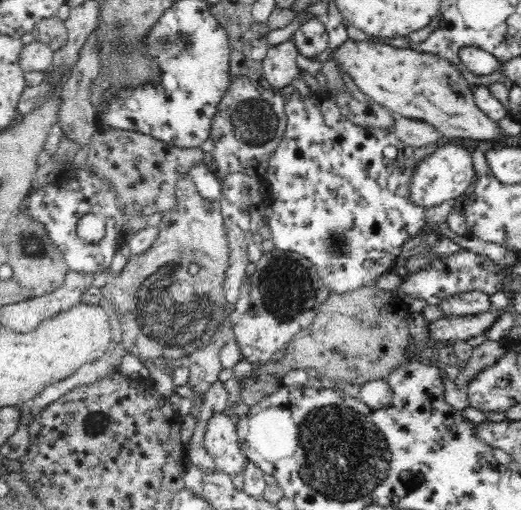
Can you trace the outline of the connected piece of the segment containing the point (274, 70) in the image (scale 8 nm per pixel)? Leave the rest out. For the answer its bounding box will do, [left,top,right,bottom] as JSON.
[261,38,299,89]

